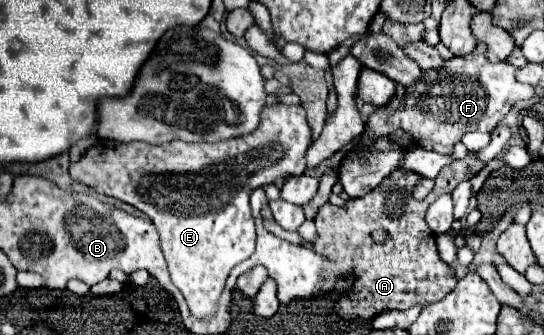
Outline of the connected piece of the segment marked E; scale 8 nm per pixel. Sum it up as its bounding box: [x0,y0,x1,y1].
[70,104,310,318]

